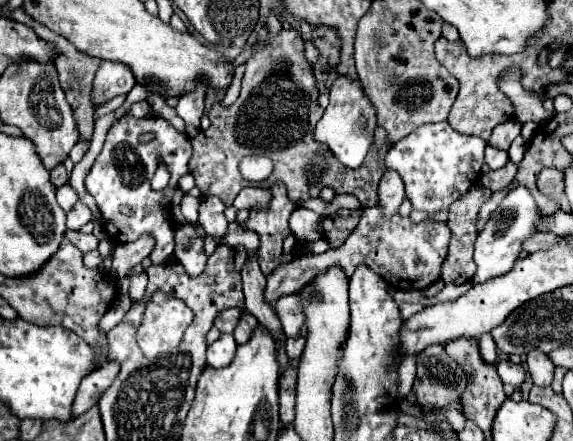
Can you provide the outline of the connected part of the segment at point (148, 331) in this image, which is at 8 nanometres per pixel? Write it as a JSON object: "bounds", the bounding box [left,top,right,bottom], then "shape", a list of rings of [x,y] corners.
{"bounds":[136,291,194,359],"shape":[[[156,291],[146,303],[146,315],[138,325],[136,341],[148,359],[168,355],[182,343],[192,319],[194,313],[184,301]]]}

